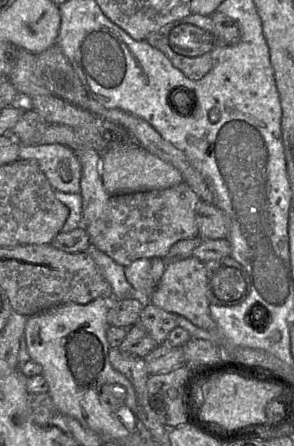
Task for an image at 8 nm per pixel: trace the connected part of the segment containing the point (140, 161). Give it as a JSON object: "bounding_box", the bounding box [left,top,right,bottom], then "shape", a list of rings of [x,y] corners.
{"bounding_box":[101,146,185,195],"shape":[[[141,146],[130,150],[106,150],[101,154],[102,181],[110,195],[161,190],[185,182],[177,168]]]}

